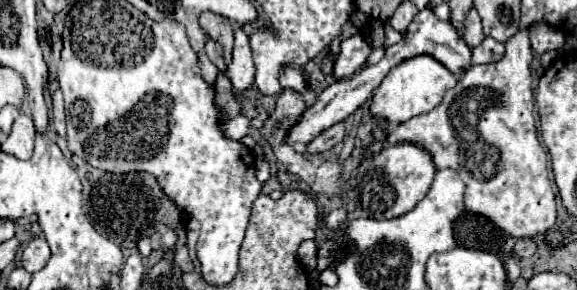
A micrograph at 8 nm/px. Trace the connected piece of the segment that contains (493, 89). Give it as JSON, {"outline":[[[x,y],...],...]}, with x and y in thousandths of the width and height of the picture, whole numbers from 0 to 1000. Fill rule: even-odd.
{"outline":[[[905,100],[884,141],[877,141],[877,190],[867,210],[846,224],[818,224],[808,245],[808,259],[794,279],[794,293],[773,314],[759,369],[752,369],[745,390],[731,390],[707,410],[704,424],[693,424],[676,452],[669,493],[645,493],[638,521],[655,528],[662,507],[693,486],[714,486],[724,507],[735,507],[749,528],[759,583],[783,576],[801,603],[808,666],[815,666],[818,734],[853,755],[870,797],[877,797],[887,817],[925,817],[932,803],[946,803],[964,769],[964,707],[960,707],[960,652],[946,603],[950,534],[932,486],[932,452],[925,417],[919,217],[922,217],[922,169],[915,134],[915,100]]]}

